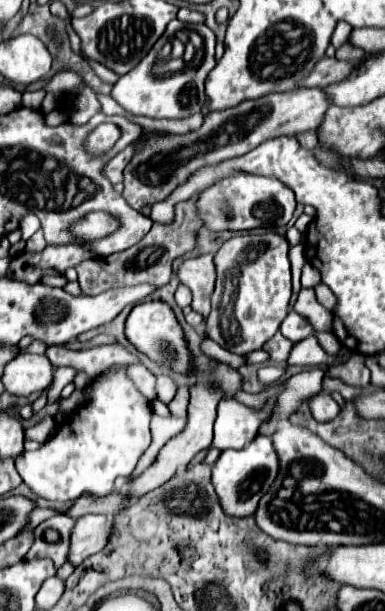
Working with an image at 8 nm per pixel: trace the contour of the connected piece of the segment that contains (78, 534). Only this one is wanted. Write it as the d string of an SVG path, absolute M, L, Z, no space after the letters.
M83 515L81 519L77 519L69 539L69 563L77 567L89 555L101 551L109 541L109 535L111 521L105 515Z

